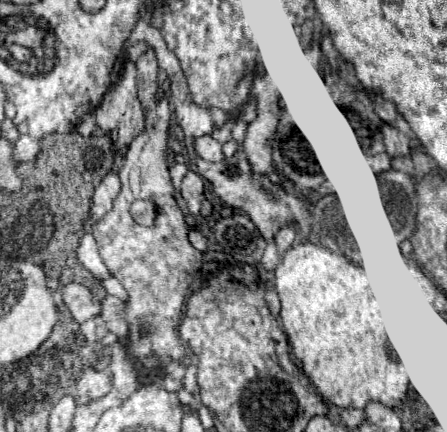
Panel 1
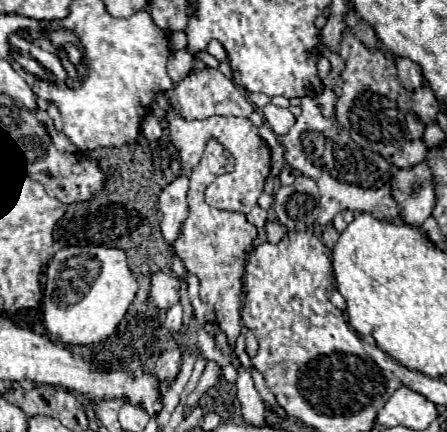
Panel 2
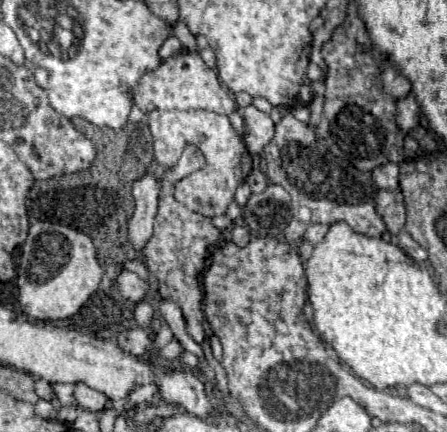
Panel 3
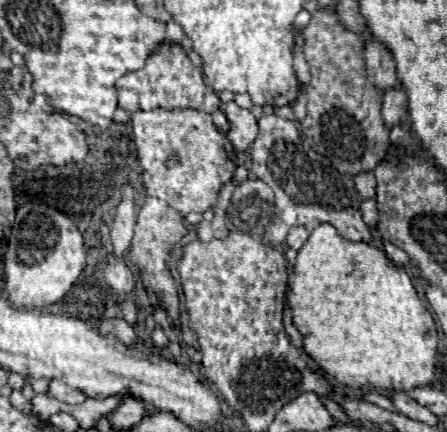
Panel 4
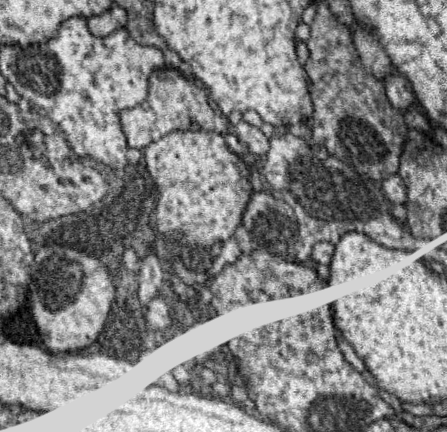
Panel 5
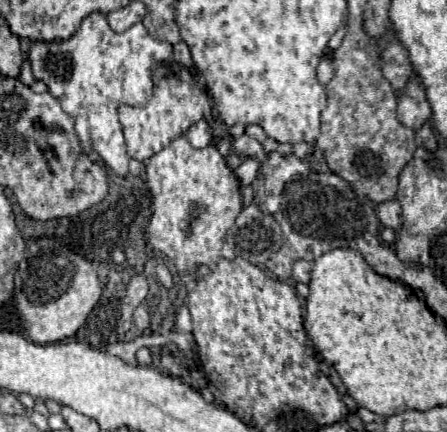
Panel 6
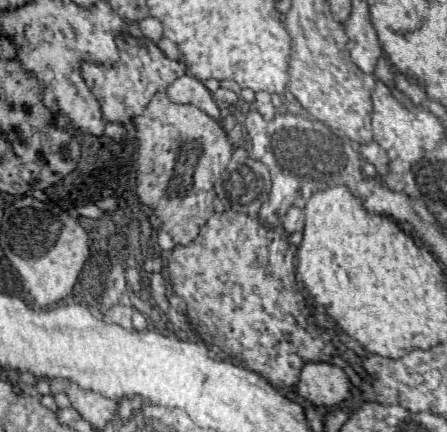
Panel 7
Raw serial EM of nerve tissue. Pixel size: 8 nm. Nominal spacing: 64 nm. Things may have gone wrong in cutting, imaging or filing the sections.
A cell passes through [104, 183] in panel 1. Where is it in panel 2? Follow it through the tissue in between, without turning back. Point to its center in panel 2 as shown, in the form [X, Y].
[173, 200]

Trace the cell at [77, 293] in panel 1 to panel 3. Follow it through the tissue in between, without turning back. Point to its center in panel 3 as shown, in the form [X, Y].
[131, 287]

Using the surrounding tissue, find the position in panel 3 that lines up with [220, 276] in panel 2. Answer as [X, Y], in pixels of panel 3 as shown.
[184, 277]

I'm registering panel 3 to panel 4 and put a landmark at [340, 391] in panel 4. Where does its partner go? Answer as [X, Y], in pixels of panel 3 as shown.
[370, 392]

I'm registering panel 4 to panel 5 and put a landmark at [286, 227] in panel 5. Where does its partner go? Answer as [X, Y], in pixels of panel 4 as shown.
[264, 210]

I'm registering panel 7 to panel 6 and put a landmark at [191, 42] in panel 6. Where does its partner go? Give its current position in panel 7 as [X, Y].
[158, 20]

